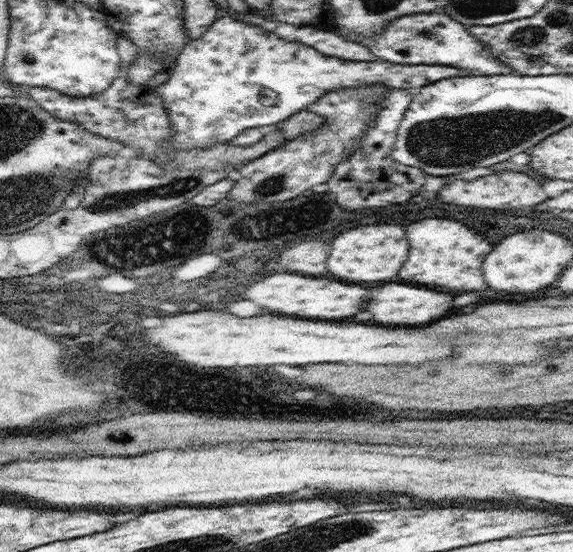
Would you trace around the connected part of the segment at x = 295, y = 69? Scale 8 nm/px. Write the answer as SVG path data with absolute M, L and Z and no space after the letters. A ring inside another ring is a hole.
M226 16L217 19L204 31L200 39L185 43L182 54L172 67L166 69L168 80L150 89L164 103L170 119L170 138L162 142L164 153L172 155L176 151L190 151L200 147L212 147L218 143L229 142L240 132L251 128L266 130L280 124L290 115L316 103L322 95L334 89L360 87L360 85L388 85L392 89L404 88L417 91L430 83L452 76L470 74L466 69L448 65L408 65L375 59L374 61L352 61L341 57L326 55L304 45L302 42L286 40L274 32L254 26L242 18Z

